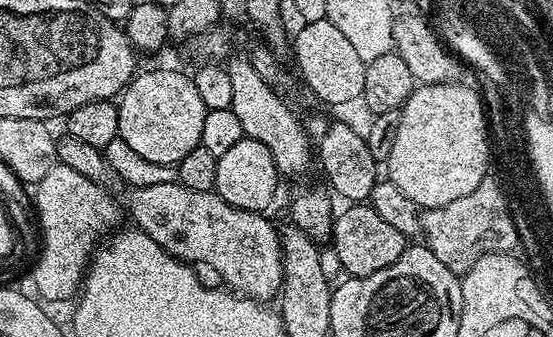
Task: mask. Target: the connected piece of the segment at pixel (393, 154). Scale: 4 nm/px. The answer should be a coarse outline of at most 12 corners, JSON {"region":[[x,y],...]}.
{"region":[[463,81],[416,86],[385,175],[420,209],[473,193],[489,115]]}

